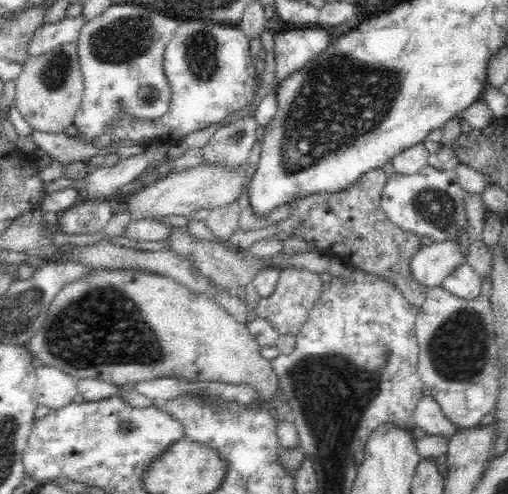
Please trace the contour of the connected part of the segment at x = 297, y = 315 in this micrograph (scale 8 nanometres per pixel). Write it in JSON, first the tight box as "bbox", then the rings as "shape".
{"bbox":[256,268,323,336],"shape":[[[287,268],[280,272],[275,291],[267,296],[267,299],[261,298],[256,309],[256,316],[273,321],[278,335],[291,333],[291,335],[296,336],[301,325],[305,322],[309,310],[317,304],[319,294],[323,290],[323,282],[319,277],[320,274],[308,272],[304,269]]]}

